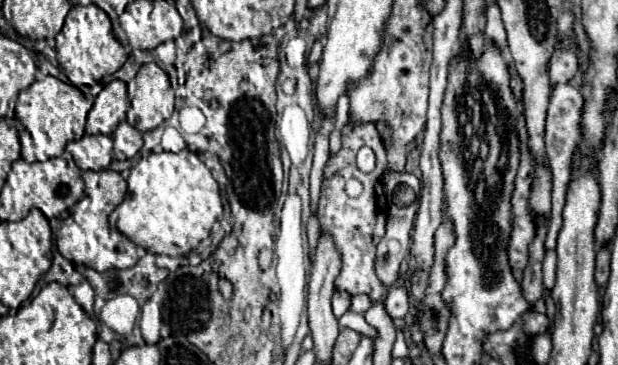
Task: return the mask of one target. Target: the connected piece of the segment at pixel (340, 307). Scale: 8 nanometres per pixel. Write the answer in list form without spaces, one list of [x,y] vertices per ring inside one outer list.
[[[335,291],[331,299],[332,311],[336,317],[341,317],[349,310],[351,297],[345,291]]]

